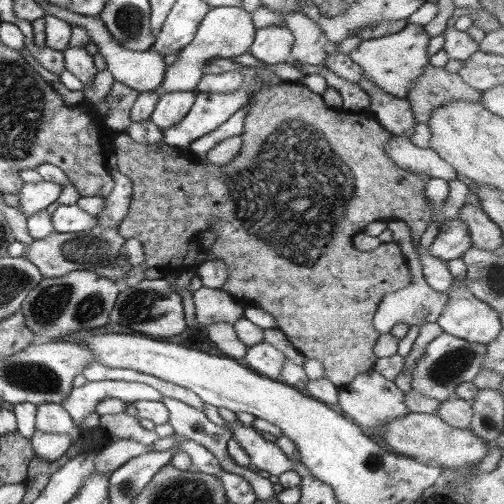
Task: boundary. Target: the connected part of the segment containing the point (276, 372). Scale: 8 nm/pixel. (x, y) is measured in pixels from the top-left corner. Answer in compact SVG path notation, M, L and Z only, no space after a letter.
M262 341L256 346L250 346L244 356L244 362L253 372L282 383L280 372L286 362L286 356L272 344Z

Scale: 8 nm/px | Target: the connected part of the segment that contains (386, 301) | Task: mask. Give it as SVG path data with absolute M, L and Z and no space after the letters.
M390 219L387 229L391 230L393 242L398 244L403 255L406 256L407 266L410 267L411 281L406 288L401 288L396 293L385 294L378 303L378 308L373 316L373 325L374 329L382 336L390 333L396 324L406 324L408 328L412 328L412 326L438 321L445 309L448 297L447 292L440 293L426 282L417 246L412 245L413 238L409 226L400 219Z

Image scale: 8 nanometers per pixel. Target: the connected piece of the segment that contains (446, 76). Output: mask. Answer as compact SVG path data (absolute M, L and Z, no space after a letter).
M426 65L424 72L414 79L408 89L415 120L422 124L430 122L431 112L453 100L481 102L481 91L466 84L458 73L448 72L444 67Z

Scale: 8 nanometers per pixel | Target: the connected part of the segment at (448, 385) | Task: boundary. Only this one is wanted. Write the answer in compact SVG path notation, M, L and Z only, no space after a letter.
M443 333L428 344L424 356L418 360L411 380L412 389L444 403L455 397L456 387L462 382L471 382L482 371L486 352L486 344L468 342Z

